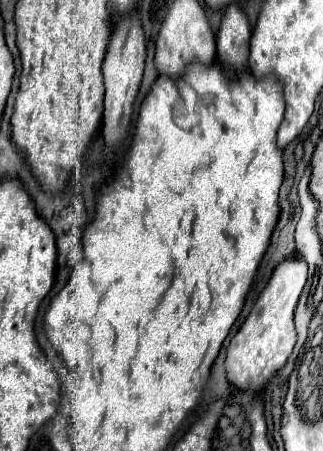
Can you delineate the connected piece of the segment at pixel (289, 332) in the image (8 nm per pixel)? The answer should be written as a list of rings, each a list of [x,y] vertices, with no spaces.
[[[297,255],[283,259],[275,267],[267,287],[263,289],[251,313],[247,315],[245,323],[241,325],[241,329],[227,347],[225,367],[227,367],[227,377],[235,389],[257,393],[285,365],[297,341],[297,333],[293,327],[293,311],[305,281],[307,281],[307,265]]]

